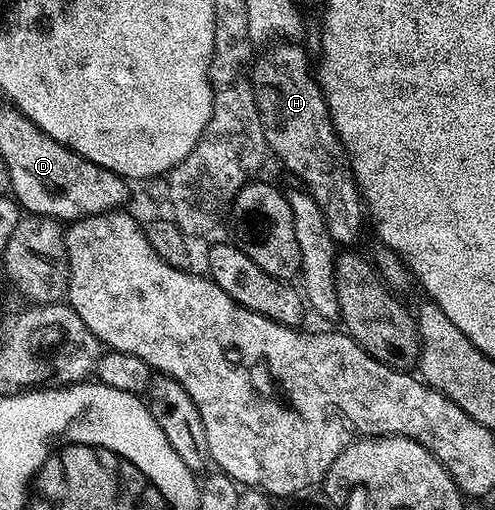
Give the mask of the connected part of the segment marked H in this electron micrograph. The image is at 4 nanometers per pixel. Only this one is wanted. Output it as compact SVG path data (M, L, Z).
M287 40L275 44L268 54L260 53L251 68L251 83L255 89L255 103L259 109L259 123L263 125L267 149L279 157L279 162L295 178L300 178L302 189L310 194L321 208L327 221L329 236L343 248L351 248L359 238L359 225L365 222L365 206L361 201L359 187L355 184L355 174L351 171L351 161L331 123L331 113L323 99L323 90L316 75L307 71L307 54L294 41Z

